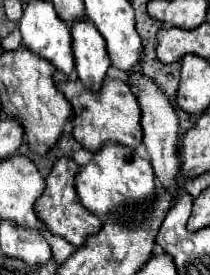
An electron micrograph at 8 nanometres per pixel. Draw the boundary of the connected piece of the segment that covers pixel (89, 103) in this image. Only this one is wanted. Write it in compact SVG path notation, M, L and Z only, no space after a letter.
M104 78L104 86L100 86L100 92L92 92L90 88L84 88L80 80L58 80L58 90L66 96L66 100L72 104L72 136L76 142L80 142L86 150L96 152L104 142L116 140L128 148L136 148L142 144L142 126L140 126L140 106L130 90L130 86L116 78Z

